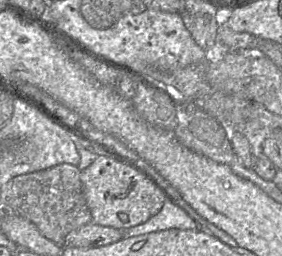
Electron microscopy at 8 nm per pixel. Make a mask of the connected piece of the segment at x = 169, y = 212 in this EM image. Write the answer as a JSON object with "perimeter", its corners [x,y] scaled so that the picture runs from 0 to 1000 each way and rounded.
{"perimeter":[[[592,777],[571,820],[518,867],[433,898],[433,930],[461,930],[592,895],[699,898],[706,875],[606,777]]]}

